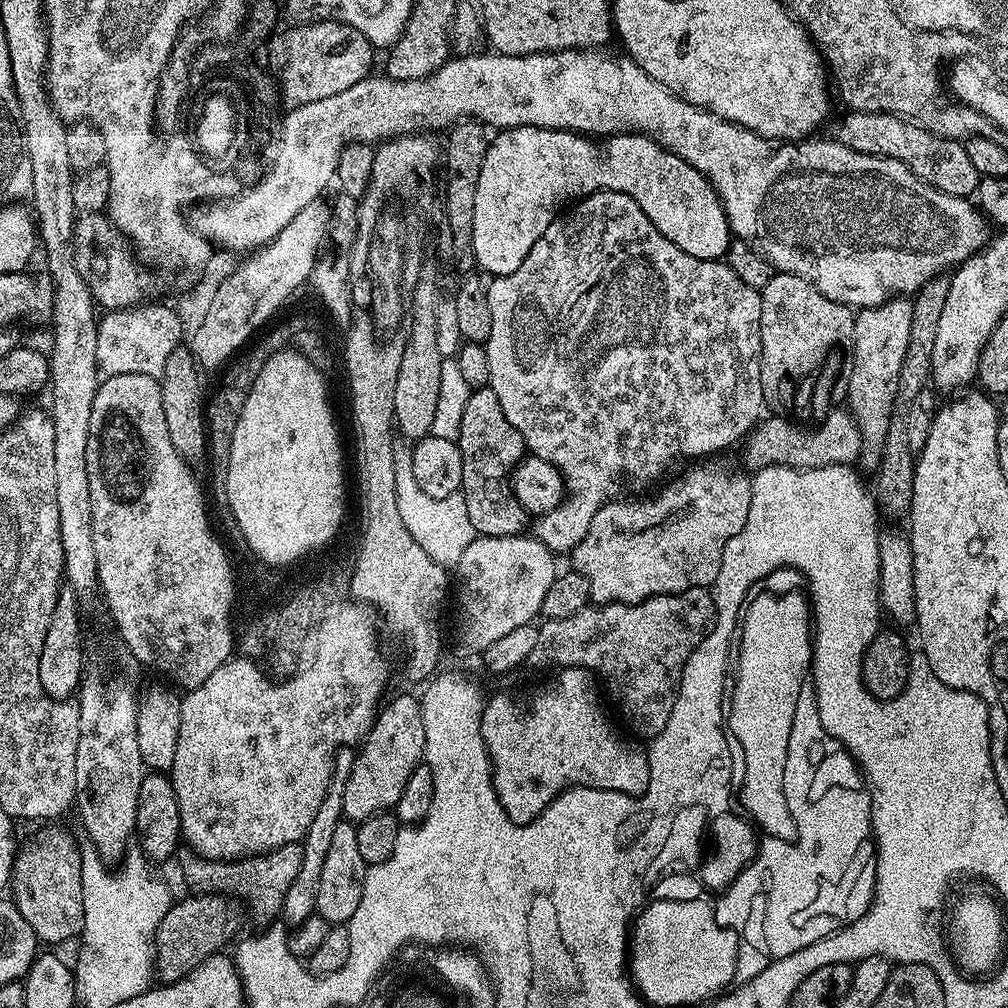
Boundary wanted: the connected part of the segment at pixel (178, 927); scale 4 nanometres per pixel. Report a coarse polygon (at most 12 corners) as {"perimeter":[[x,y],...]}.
{"perimeter":[[224,894],[177,899],[154,941],[154,976],[181,980],[217,955],[246,912]]}

